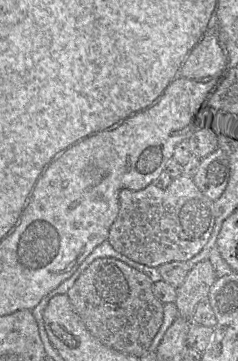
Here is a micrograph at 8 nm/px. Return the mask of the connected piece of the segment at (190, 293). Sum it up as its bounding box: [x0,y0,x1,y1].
[175,259,216,321]

